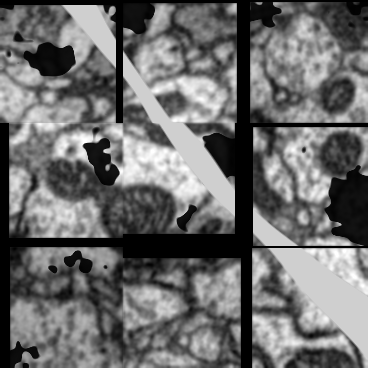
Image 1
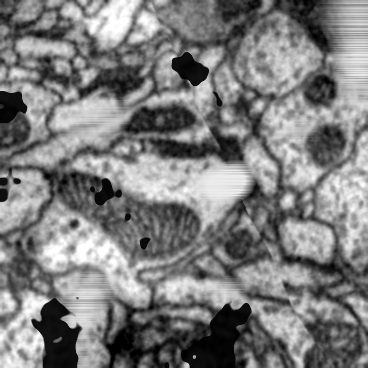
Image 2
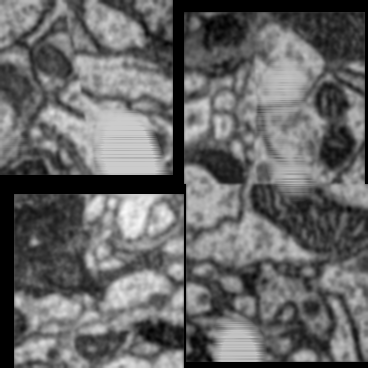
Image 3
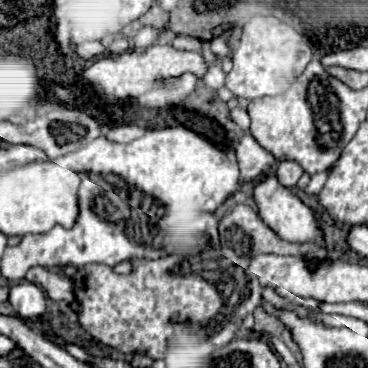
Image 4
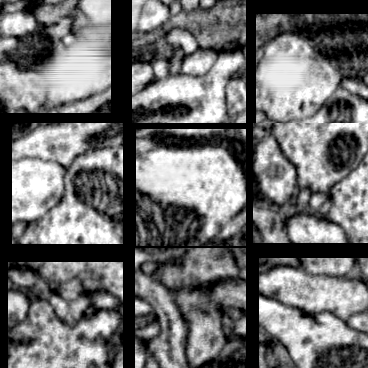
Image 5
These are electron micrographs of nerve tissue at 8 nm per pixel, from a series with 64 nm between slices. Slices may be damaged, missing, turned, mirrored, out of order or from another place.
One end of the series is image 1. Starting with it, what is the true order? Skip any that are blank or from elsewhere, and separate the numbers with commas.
1, 2, 5, 3, 4

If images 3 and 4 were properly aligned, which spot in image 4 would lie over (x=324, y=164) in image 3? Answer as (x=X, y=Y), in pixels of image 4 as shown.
(x=312, y=157)

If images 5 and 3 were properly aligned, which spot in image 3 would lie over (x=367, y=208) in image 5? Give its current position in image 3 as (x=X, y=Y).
(x=165, y=5)

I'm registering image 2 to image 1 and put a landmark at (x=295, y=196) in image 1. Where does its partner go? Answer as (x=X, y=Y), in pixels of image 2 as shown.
(x=277, y=186)

